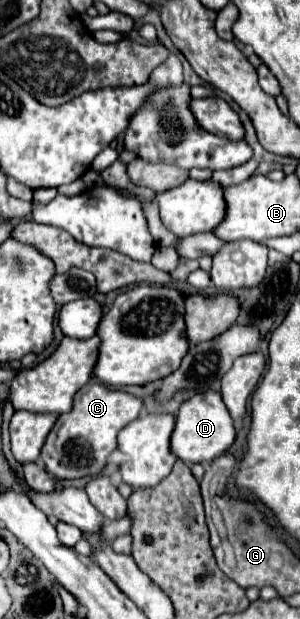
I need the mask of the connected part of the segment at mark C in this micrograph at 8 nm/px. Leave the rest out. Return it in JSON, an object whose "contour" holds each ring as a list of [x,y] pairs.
{"contour":[[[88,382],[74,396],[74,406],[70,412],[60,414],[54,428],[50,430],[46,444],[42,446],[40,460],[50,476],[56,480],[72,480],[82,476],[98,476],[106,466],[108,454],[116,448],[118,432],[138,418],[142,400],[124,392],[108,388],[100,382]]]}

